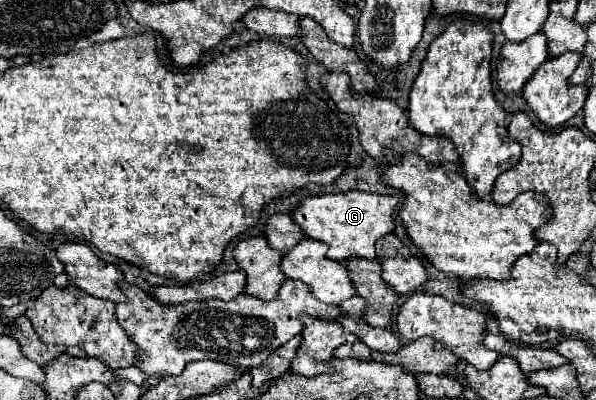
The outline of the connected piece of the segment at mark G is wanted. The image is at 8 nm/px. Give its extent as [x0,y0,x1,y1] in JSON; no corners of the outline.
[293,191,399,261]

